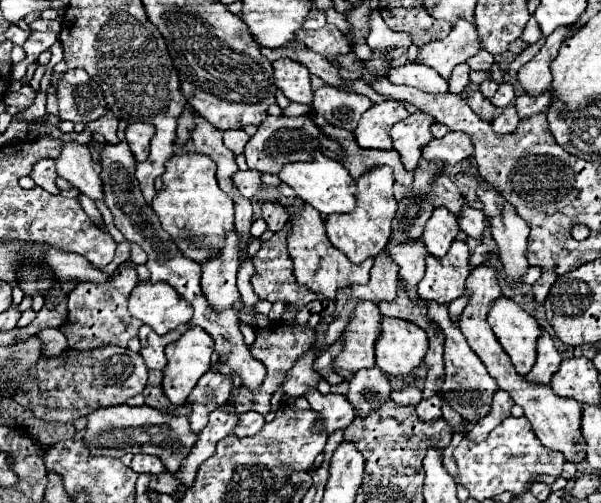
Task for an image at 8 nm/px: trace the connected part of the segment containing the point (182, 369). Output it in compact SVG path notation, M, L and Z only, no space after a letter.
M190 327L182 337L166 347L168 365L164 367L162 389L174 405L182 405L192 387L210 369L214 339L200 327Z

